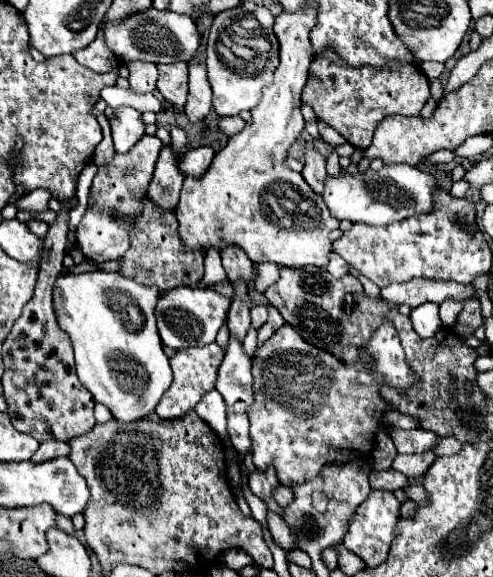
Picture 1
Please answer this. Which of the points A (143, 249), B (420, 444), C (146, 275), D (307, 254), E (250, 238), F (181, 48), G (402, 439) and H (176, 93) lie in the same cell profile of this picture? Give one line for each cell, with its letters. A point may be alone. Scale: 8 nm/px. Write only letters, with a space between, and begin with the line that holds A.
A C
B G
D E
F
H

